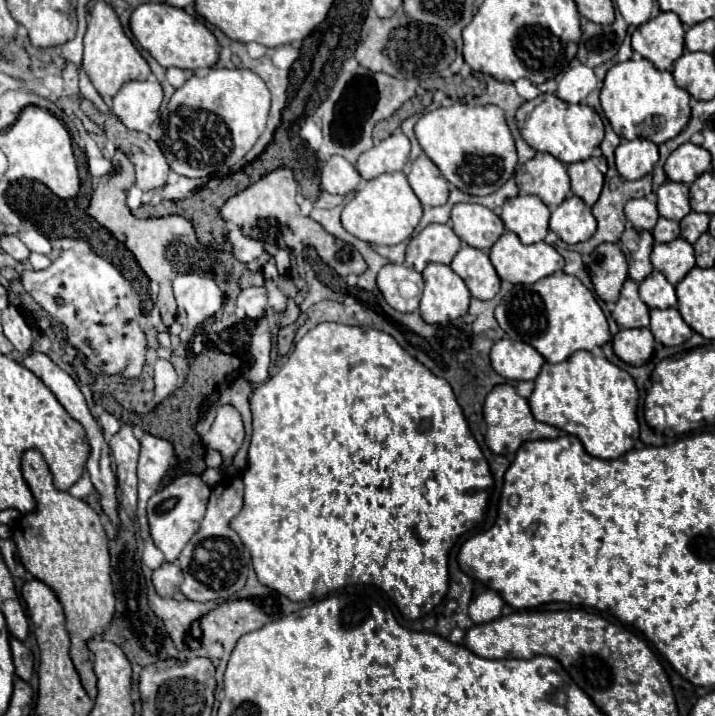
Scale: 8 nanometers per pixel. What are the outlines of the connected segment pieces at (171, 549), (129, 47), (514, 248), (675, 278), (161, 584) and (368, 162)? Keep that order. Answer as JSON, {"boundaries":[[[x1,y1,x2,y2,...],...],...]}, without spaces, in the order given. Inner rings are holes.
{"boundaries":[[[187,474,177,477,161,491,157,491,147,503,147,517,149,517,149,531,153,543,163,551,165,561,177,561,183,547,189,539,199,531,199,521,205,515,205,507,209,501,209,485,203,483,199,475]],[[95,1,91,13,89,13,89,23,87,23,87,33,83,39,85,53,83,53,83,69,95,89,99,91,101,97,113,97,123,83,127,81,145,81,151,75,151,69,147,61,141,57,141,53,135,49,131,39,123,33,123,27,119,23,117,13,113,11,111,5,105,1]],[[505,231,489,251,489,259,503,281,509,283,535,283,555,271,561,271,565,261,555,247,545,241,523,245,519,237]],[[681,237,669,243,655,243,651,263,671,285,677,285,695,267,693,247]],[[163,563,153,571,153,585,159,597,173,597,183,583,183,573,177,563]],[[397,129,373,149,359,155,357,171,363,179,375,179,381,173,401,171,409,157,409,139]]]}

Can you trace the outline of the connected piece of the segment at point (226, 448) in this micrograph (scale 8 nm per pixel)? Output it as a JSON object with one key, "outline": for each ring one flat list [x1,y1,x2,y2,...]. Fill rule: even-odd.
{"outline":[[223,403,217,407,217,417,209,433,203,437,203,443,205,447,219,451,227,459,239,451,243,437,245,433,243,433,243,421,239,411,233,405]]}

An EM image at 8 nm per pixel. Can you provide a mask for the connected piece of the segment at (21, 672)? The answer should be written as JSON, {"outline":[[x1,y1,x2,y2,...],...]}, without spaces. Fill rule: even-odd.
{"outline":[[11,637,11,655,13,655,13,663,15,663,15,673,29,681,33,675,33,653,15,637]]}

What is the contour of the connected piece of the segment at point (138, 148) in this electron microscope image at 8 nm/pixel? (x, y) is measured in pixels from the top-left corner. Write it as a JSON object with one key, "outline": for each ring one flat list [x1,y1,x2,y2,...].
{"outline":[[85,99,85,107,89,107,89,111,93,111,97,119,101,119,101,123,105,123,105,133,109,141,113,141,113,145,119,151,123,151,129,157,129,161,135,165,135,185,141,191,163,187,169,175,169,165,165,163,159,145,145,133,129,131,115,115,99,113,87,99]]}

